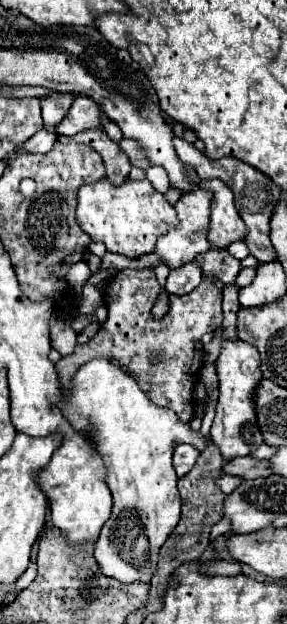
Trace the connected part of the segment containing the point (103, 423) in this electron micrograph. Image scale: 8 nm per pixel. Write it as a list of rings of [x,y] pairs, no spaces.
[[[89,361],[77,371],[73,383],[75,389],[65,393],[59,407],[77,431],[85,433],[95,431],[93,441],[105,461],[107,485],[113,493],[111,517],[105,521],[101,535],[95,543],[97,565],[103,575],[113,577],[119,583],[135,583],[135,581],[149,583],[157,571],[155,557],[159,555],[159,549],[163,547],[167,537],[173,533],[173,527],[177,525],[181,513],[181,497],[177,493],[177,473],[173,467],[169,467],[173,449],[179,443],[189,443],[195,449],[203,451],[207,447],[207,439],[199,431],[191,431],[191,427],[179,421],[173,411],[149,403],[145,393],[139,391],[137,381],[111,361]]]

